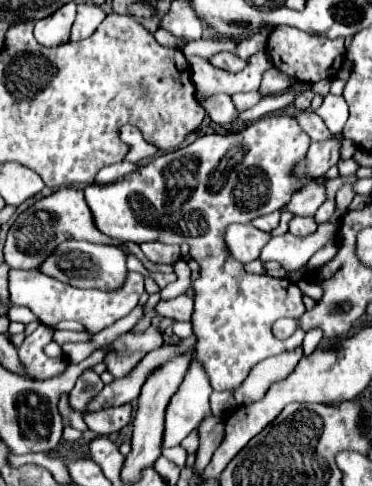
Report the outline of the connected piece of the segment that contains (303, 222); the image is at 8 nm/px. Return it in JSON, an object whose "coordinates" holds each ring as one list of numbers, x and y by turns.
{"coordinates":[[294,217,290,221,290,233,292,235,298,235,298,237,304,237,304,235,310,235,318,229,318,223,314,221,314,217]]}

